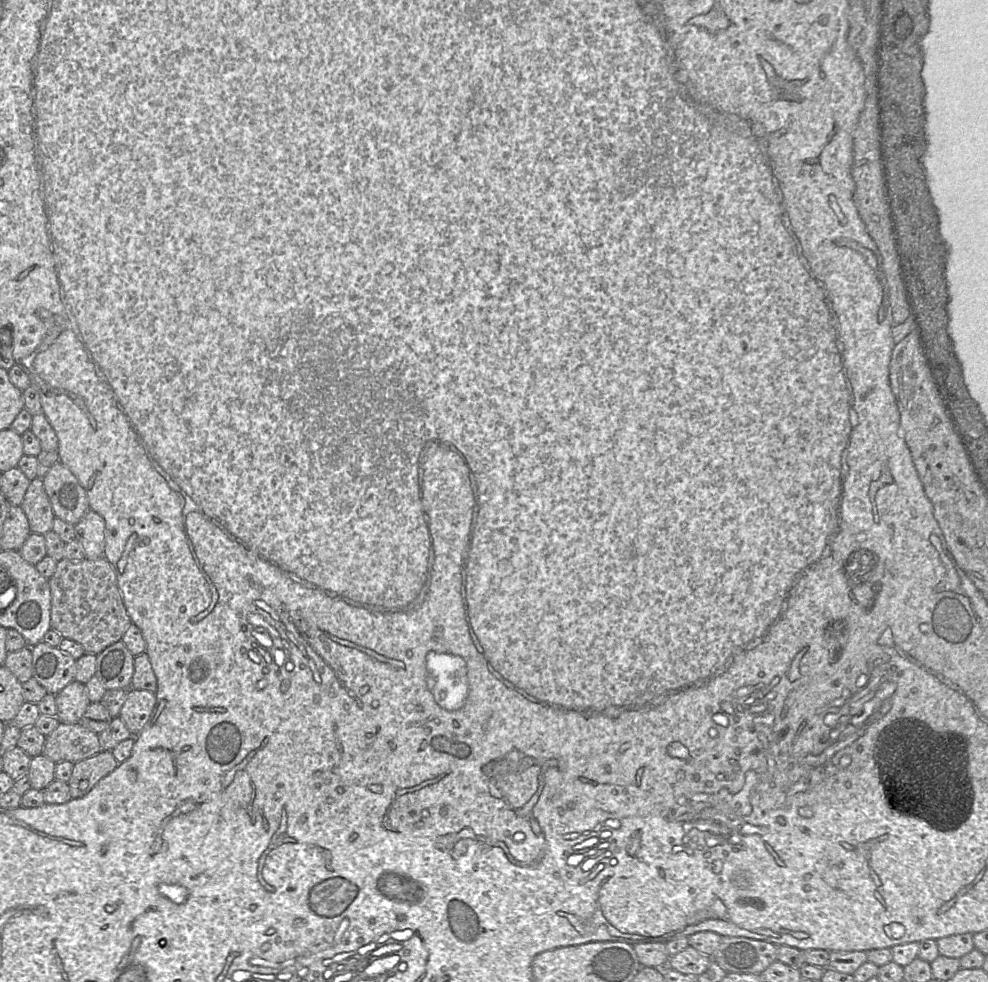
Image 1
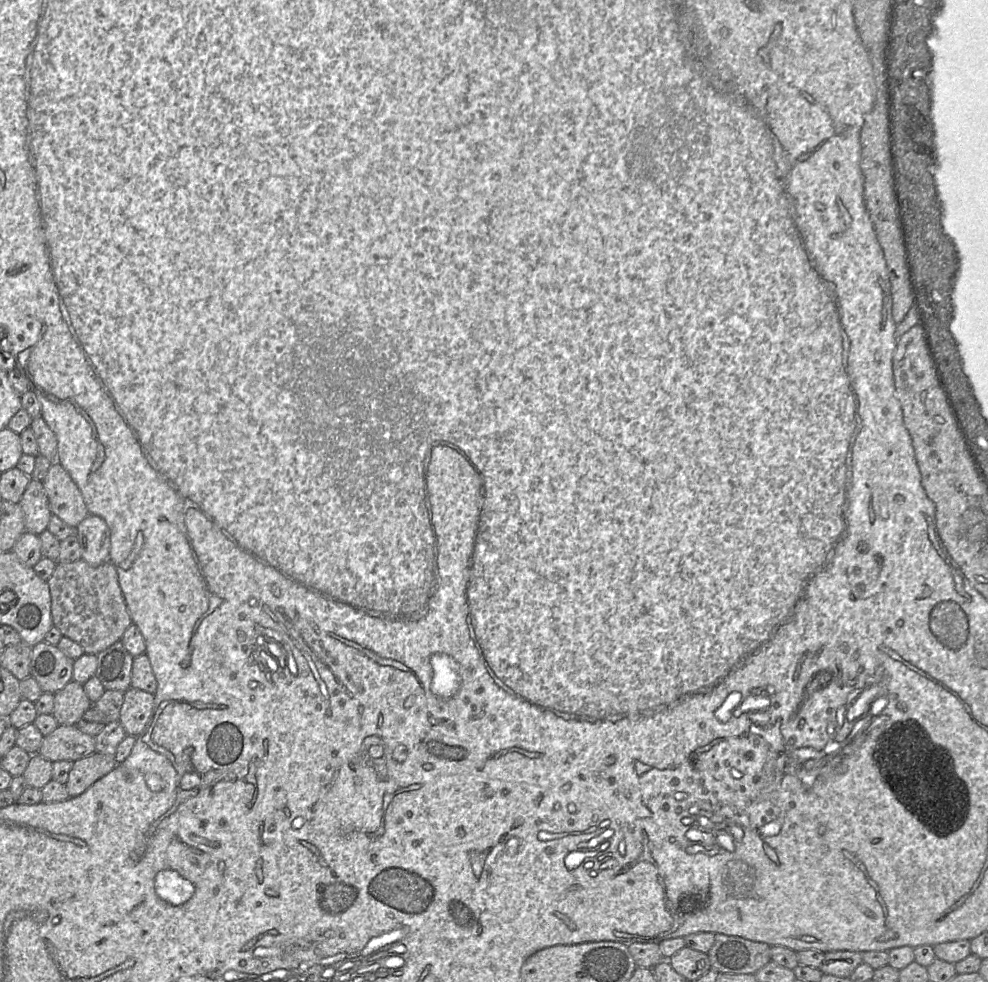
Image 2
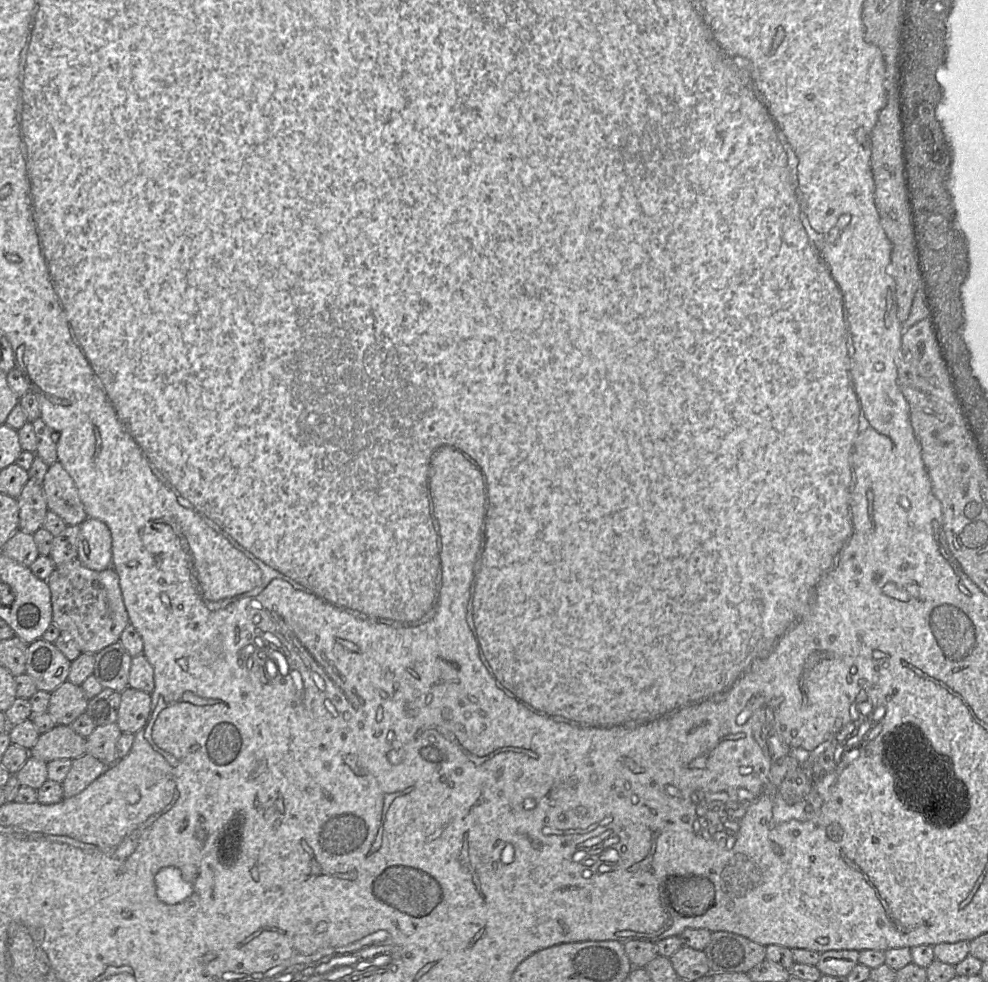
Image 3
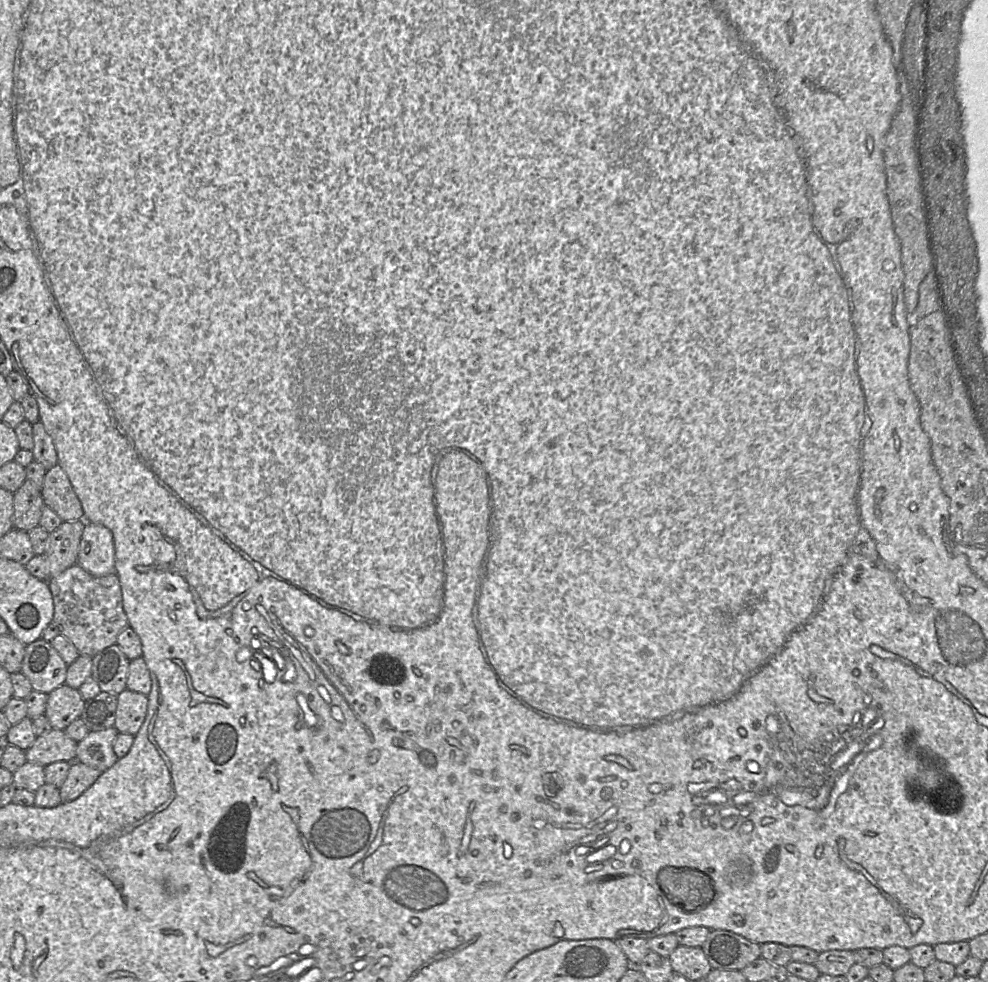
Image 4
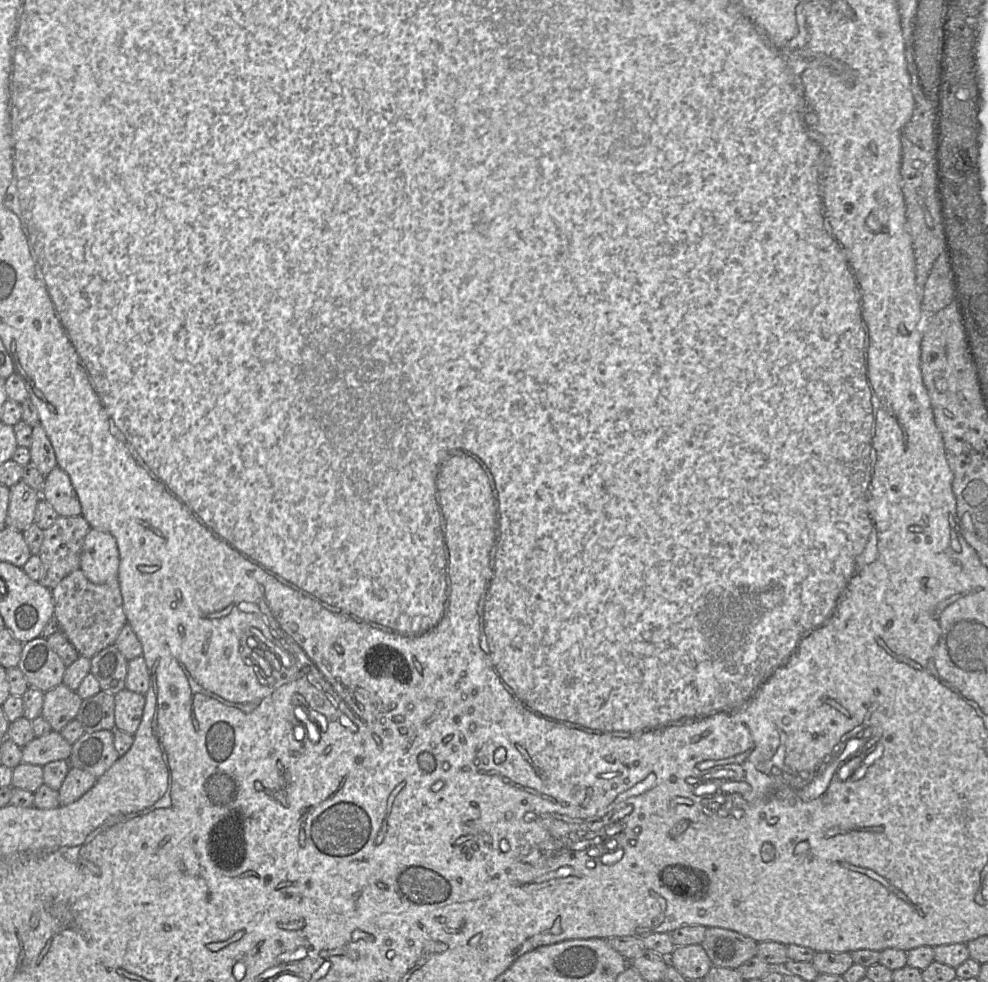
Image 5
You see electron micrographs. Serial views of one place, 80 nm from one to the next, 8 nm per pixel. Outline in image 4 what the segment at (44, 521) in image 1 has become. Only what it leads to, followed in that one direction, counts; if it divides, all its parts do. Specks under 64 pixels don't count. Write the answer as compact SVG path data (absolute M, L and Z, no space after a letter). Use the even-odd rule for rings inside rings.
M26 479L13 494L13 527L28 532L39 526L43 507L41 488Z

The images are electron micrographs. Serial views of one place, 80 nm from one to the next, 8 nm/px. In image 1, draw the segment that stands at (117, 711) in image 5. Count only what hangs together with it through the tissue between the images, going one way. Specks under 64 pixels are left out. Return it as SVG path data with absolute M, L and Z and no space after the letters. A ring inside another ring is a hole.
M128 689L127 698L118 717L122 719L131 732L131 737L139 734L144 728L150 719L155 704L156 696L152 692Z

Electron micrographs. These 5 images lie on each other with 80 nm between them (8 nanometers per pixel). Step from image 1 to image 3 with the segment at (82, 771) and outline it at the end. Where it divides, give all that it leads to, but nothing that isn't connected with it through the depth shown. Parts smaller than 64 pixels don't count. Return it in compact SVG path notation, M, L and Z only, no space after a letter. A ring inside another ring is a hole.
M86 753L72 760L71 768L62 782L64 798L70 798L82 792L109 767Z

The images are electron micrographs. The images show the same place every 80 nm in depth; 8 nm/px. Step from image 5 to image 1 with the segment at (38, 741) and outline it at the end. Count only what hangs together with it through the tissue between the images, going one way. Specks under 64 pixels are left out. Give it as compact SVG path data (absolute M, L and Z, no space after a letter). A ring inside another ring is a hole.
M59 723L45 737L43 755L54 763L77 763L101 752L98 734L80 723Z

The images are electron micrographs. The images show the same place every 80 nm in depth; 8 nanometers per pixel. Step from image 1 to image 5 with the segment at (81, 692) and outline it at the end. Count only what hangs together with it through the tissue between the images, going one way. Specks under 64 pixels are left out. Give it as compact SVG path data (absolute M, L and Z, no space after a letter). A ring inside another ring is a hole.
M61 683L44 693L41 716L51 725L53 731L60 732L75 719L81 702L76 691Z

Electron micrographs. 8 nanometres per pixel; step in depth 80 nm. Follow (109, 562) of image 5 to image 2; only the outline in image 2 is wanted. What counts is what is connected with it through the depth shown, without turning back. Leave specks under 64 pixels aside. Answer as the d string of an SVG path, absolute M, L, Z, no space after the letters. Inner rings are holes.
M94 514L88 516L75 528L81 547L81 559L91 566L110 561L110 529L103 518Z

